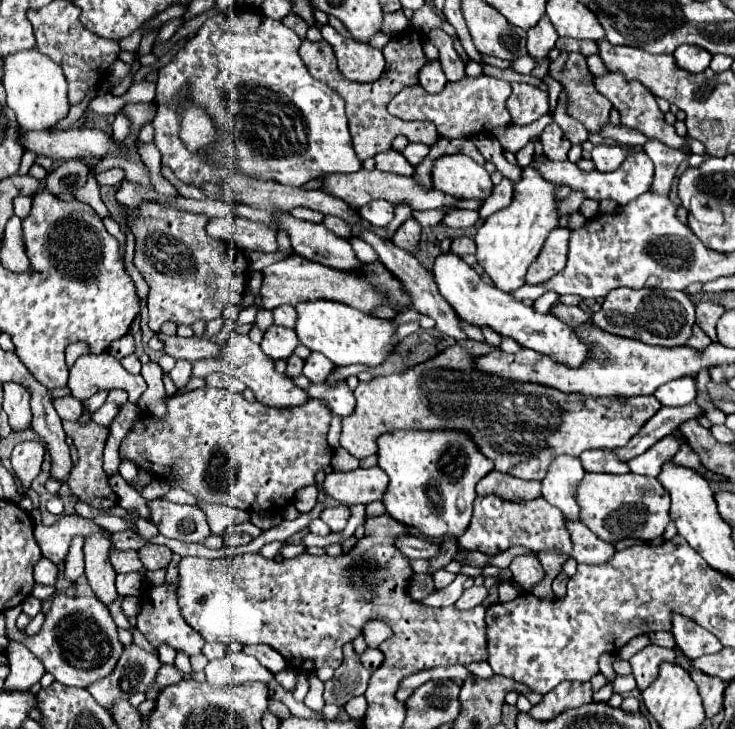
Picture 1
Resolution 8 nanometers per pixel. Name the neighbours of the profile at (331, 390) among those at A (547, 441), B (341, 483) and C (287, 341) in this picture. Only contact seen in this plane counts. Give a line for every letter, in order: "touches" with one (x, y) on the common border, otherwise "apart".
A: touches (354, 406)
B: apart
C: apart

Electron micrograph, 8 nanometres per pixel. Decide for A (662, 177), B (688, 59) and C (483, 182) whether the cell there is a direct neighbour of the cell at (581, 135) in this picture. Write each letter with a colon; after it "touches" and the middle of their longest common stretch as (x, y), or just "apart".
A: apart
B: apart
C: apart

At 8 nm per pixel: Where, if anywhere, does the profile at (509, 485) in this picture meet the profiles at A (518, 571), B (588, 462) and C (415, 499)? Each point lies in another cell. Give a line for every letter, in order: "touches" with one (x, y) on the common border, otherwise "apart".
A: apart
B: apart
C: touches (481, 479)

